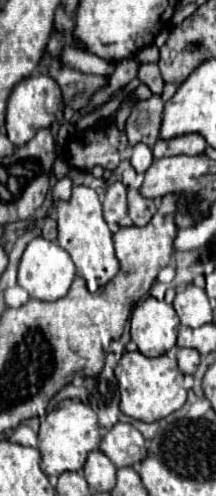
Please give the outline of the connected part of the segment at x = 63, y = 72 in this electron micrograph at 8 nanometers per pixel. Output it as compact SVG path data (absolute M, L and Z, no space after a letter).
M49 55L43 57L43 65L49 69L49 73L55 77L55 81L61 85L63 89L63 99L65 105L71 107L73 111L83 109L89 99L103 87L109 85L109 77L103 75L87 75L81 71L75 71L71 67L61 67L55 59L51 59Z

